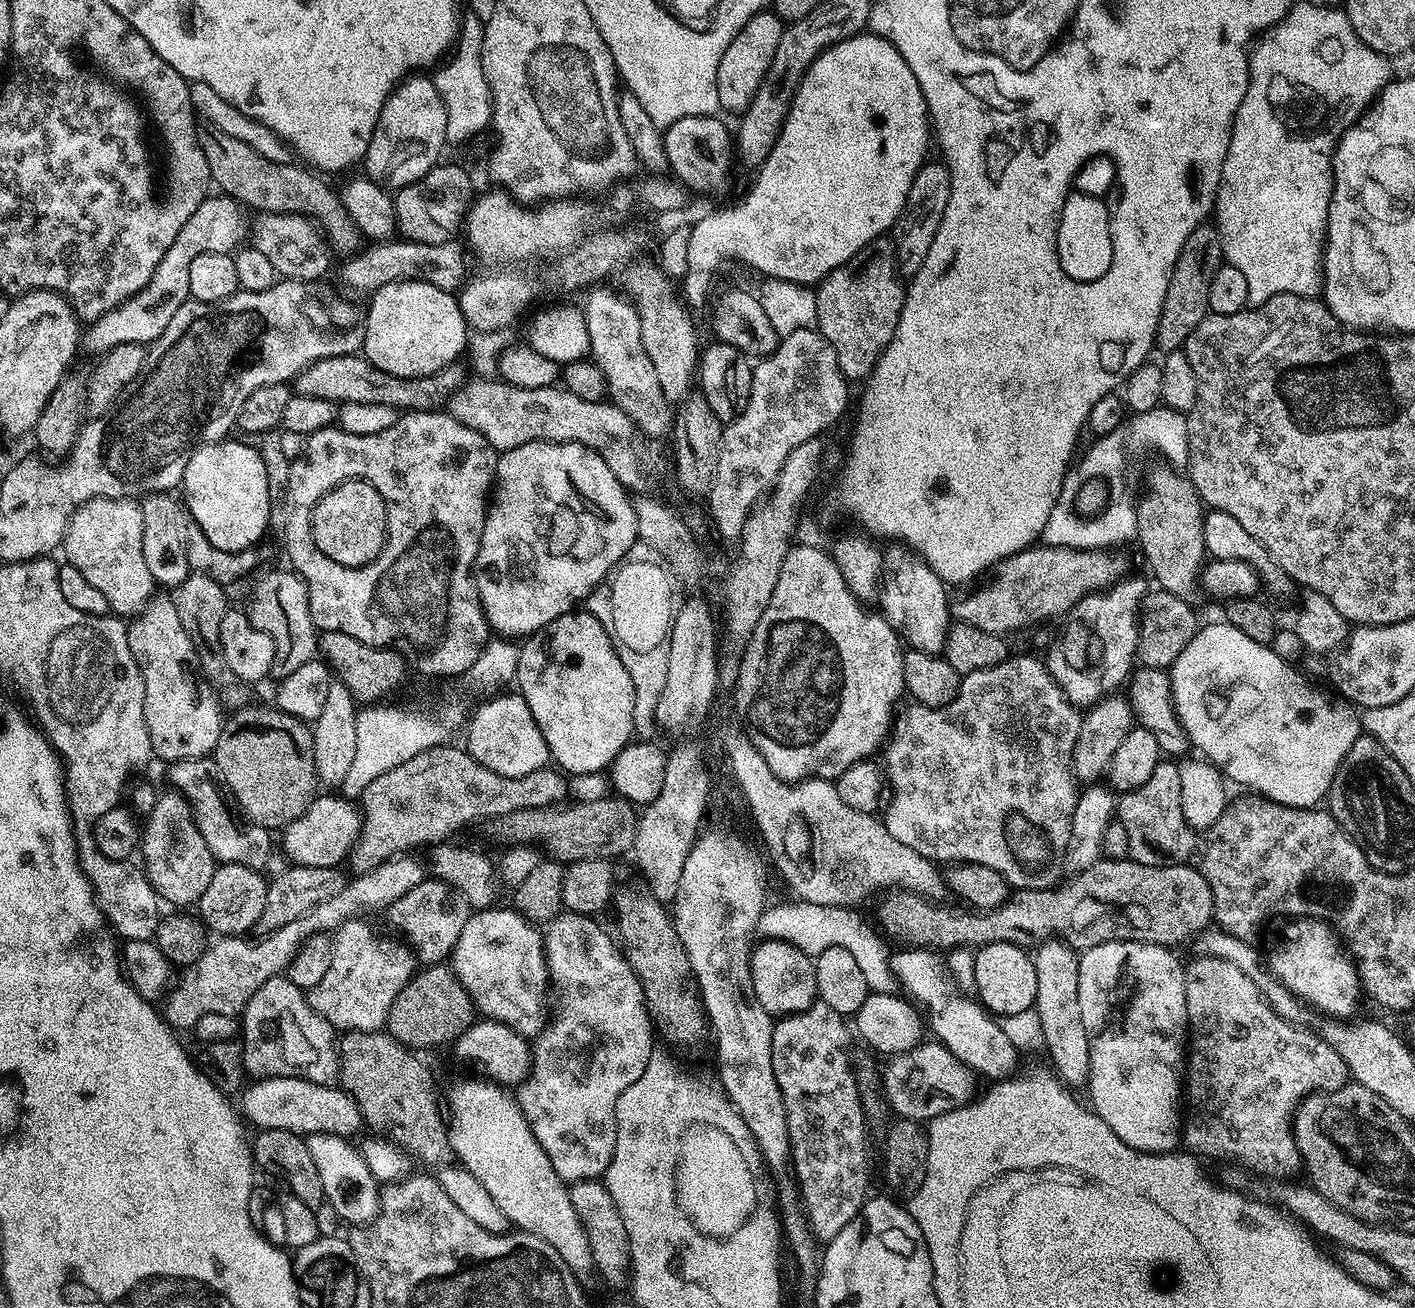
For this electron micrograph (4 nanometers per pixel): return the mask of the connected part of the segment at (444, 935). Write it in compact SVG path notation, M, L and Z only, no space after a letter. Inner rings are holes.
M425 878L412 890L406 890L396 902L386 909L386 917L401 932L407 943L418 953L421 965L444 964L449 959L458 934L466 926L470 905L461 892L435 878Z

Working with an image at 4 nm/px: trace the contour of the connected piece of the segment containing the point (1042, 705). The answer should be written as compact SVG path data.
M1012 654L1007 660L998 662L998 666L990 666L986 670L974 670L963 677L956 699L951 700L946 706L928 708L925 704L913 703L911 707L912 709L904 717L901 715L895 721L886 744L886 753L888 752L886 780L890 785L890 801L887 803L882 819L890 834L894 834L898 842L910 846L910 850L918 850L918 854L922 854L927 860L940 866L957 864L990 866L990 870L998 870L998 874L1002 874L1002 878L1016 890L1053 887L1057 883L1055 880L1061 878L1064 871L1064 855L1070 839L1071 820L1078 797L1076 777L1072 774L1072 755L1074 742L1078 742L1082 712L1064 697L1063 690L1056 685L1054 678L1048 672L1047 663L1043 659L1035 660L1032 656Z

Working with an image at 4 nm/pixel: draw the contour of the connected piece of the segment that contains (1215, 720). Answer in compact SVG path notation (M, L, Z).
M1226 622L1219 623L1208 625L1205 623L1196 636L1190 638L1189 644L1178 654L1170 667L1172 706L1176 711L1177 719L1180 720L1181 727L1184 728L1184 733L1188 735L1189 745L1193 749L1200 748L1199 755L1209 764L1216 765L1231 783L1233 780L1236 784L1245 784L1248 787L1245 789L1291 808L1317 807L1327 797L1330 786L1334 782L1334 774L1338 770L1342 758L1346 758L1350 746L1354 746L1356 739L1362 735L1362 720L1357 709L1339 695L1315 688L1302 673L1295 672L1297 669L1293 665L1278 658L1278 654L1274 654L1274 650L1269 645L1254 642L1254 638L1246 638L1246 634L1242 634L1242 630L1238 630Z

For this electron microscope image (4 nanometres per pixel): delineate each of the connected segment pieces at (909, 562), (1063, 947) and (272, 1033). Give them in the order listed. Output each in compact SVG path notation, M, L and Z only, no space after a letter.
M900 546L889 548L892 549L887 549L884 558L884 575L878 597L879 604L884 606L884 619L909 649L917 648L931 656L943 653L950 627L949 589L919 556Z
M1056 936L1039 944L1037 952L1032 956L1038 981L1034 1011L1042 1024L1046 1052L1050 1054L1057 1077L1065 1085L1083 1087L1089 1075L1089 1040L1086 1038L1078 1003L1079 953Z
M283 975L266 982L244 1008L242 1047L245 1073L256 1080L269 1076L332 1078L340 1070L337 1033L312 1009L305 989L294 986Z

